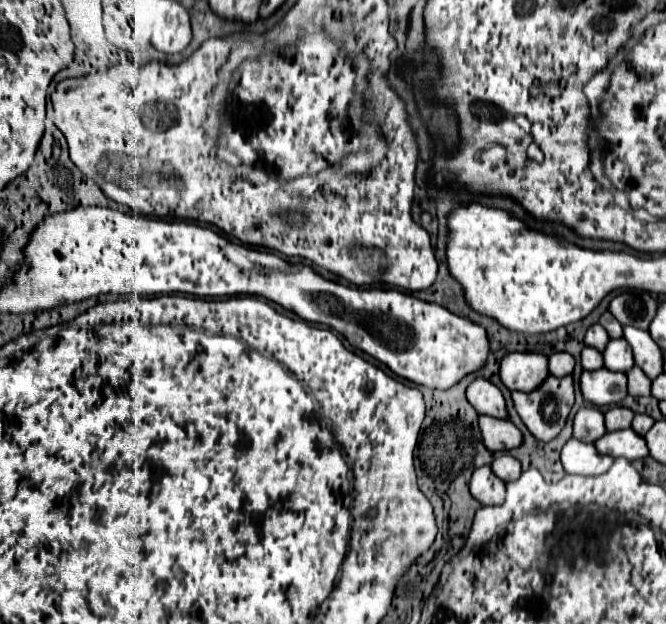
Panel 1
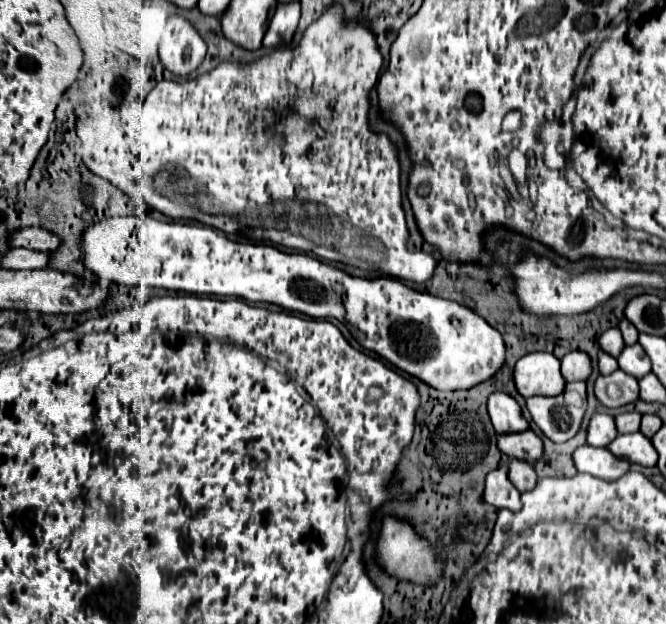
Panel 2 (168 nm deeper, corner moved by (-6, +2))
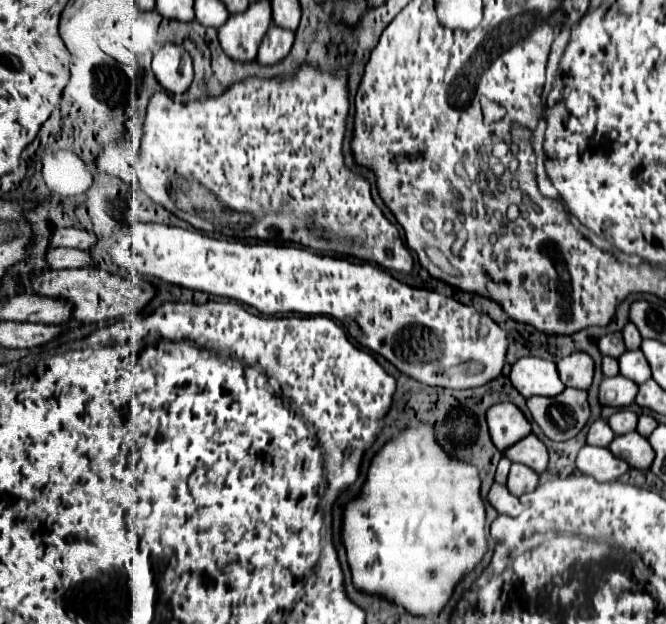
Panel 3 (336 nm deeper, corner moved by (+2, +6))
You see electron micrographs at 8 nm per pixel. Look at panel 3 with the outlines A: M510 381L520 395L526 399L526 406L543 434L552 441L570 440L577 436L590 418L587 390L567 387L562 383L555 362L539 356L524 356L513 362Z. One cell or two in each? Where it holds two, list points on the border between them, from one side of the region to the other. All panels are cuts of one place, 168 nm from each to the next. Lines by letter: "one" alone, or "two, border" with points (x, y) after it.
A: two, border (567, 387), (556, 395), (534, 394), (526, 399)

